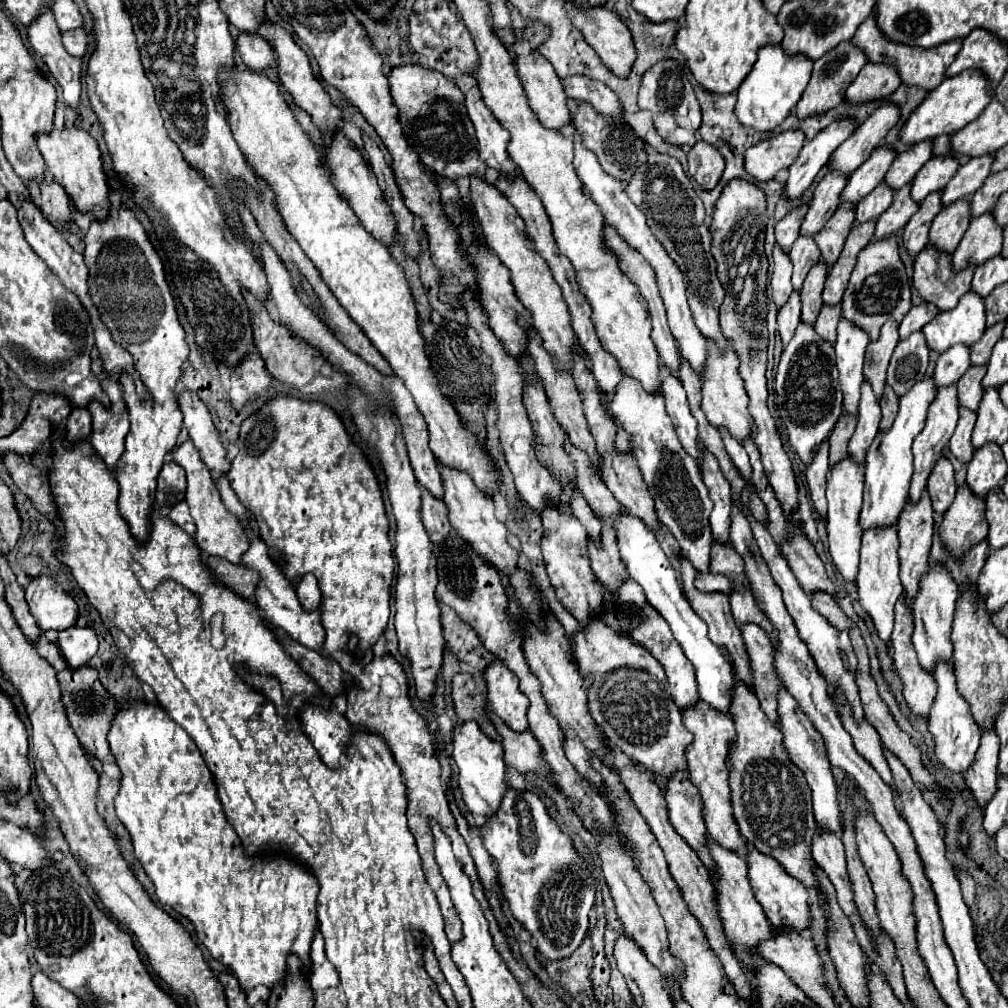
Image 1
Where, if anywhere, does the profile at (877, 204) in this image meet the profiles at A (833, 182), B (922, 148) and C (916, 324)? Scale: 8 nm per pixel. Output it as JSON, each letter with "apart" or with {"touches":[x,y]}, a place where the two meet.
{"A":"apart","B":{"touches":[887,186]},"C":"apart"}

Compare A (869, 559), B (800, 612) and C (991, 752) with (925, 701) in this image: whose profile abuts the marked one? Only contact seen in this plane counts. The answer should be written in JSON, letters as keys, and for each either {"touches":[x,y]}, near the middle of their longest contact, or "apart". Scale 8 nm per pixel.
{"A":{"touches":[893,622]},"B":"apart","C":"apart"}

